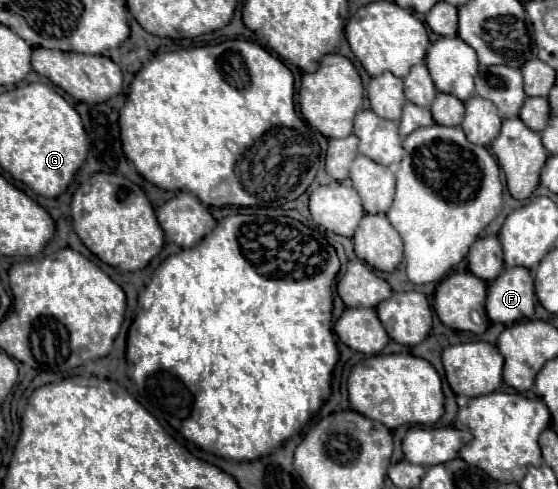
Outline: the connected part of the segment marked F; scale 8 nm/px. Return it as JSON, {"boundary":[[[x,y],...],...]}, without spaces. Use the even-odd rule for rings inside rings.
{"boundary":[[[510,267],[504,269],[500,277],[488,285],[488,299],[486,299],[486,315],[494,323],[516,323],[522,319],[530,319],[534,315],[534,281],[526,267]]]}

